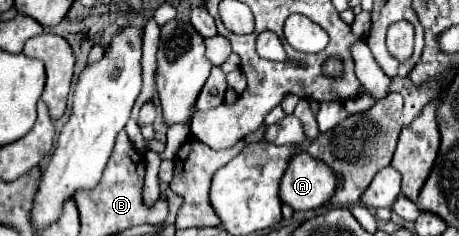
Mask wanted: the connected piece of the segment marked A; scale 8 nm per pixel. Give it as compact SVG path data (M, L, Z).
M296 153L280 179L280 199L294 211L318 209L336 189L334 173L308 153Z

